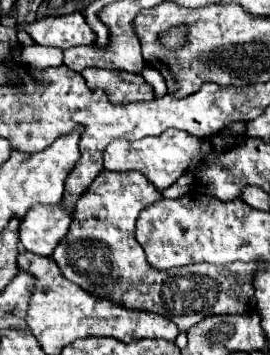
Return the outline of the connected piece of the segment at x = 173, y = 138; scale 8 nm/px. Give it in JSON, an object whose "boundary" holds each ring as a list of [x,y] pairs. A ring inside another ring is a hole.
{"boundary":[[[166,129],[166,133],[158,137],[146,137],[134,143],[128,141],[114,141],[104,151],[104,167],[110,171],[140,171],[148,177],[150,183],[154,183],[160,191],[170,187],[180,175],[188,171],[192,161],[198,159],[200,153],[200,139],[194,135],[188,135],[186,131],[178,129]]]}

